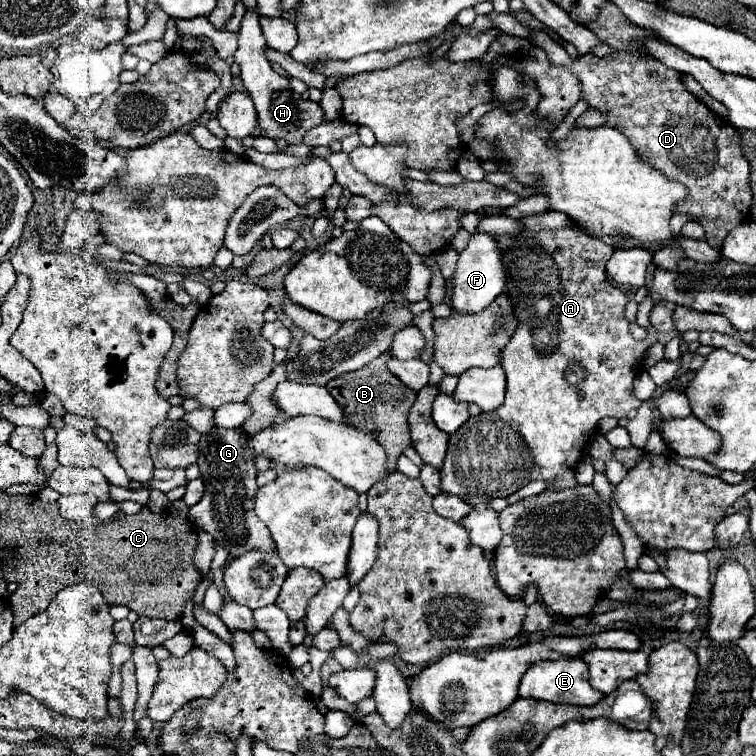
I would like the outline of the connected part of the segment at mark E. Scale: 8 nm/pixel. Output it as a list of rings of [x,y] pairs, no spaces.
[[[582,658],[542,660],[532,664],[524,674],[518,692],[522,698],[536,698],[536,700],[548,700],[556,704],[574,704],[574,706],[596,706],[604,698],[600,690],[594,690],[588,684],[588,666]]]

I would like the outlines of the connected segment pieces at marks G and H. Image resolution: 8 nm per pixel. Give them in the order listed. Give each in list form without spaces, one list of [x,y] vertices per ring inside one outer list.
[[[212,428],[198,444],[196,464],[202,470],[206,492],[202,500],[190,508],[188,518],[198,528],[208,530],[216,540],[220,540],[228,548],[230,556],[240,556],[242,552],[248,552],[248,548],[276,550],[266,524],[254,512],[254,496],[258,486],[250,436],[242,430]]]
[[[246,8],[246,14],[240,22],[238,30],[238,50],[234,54],[234,60],[240,64],[240,78],[244,90],[248,90],[250,98],[254,100],[256,112],[258,112],[258,124],[262,128],[262,136],[270,136],[274,140],[282,138],[288,144],[300,144],[302,136],[316,124],[322,124],[322,108],[316,102],[302,102],[300,94],[292,90],[288,78],[280,76],[270,60],[266,58],[266,40],[258,22],[258,10],[256,8]]]

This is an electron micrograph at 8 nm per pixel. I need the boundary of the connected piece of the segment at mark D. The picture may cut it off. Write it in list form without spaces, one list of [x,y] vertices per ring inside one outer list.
[[[532,30],[532,36],[528,38],[528,42],[544,48],[552,66],[564,66],[580,80],[582,100],[588,102],[588,106],[600,110],[606,116],[606,126],[612,126],[618,132],[622,132],[630,140],[630,144],[636,148],[642,160],[646,160],[654,170],[664,172],[668,180],[680,182],[688,188],[688,196],[680,200],[680,204],[676,204],[674,212],[692,214],[692,218],[704,226],[708,244],[720,250],[724,236],[744,218],[748,218],[750,202],[752,202],[750,180],[746,178],[750,174],[750,166],[740,150],[740,132],[732,124],[728,124],[728,120],[708,110],[700,100],[696,100],[696,96],[686,92],[686,88],[680,82],[680,72],[666,68],[662,62],[654,58],[648,58],[648,56],[644,56],[644,60],[636,60],[636,56],[596,58],[586,54],[572,58],[558,42],[554,42],[542,30]]]

